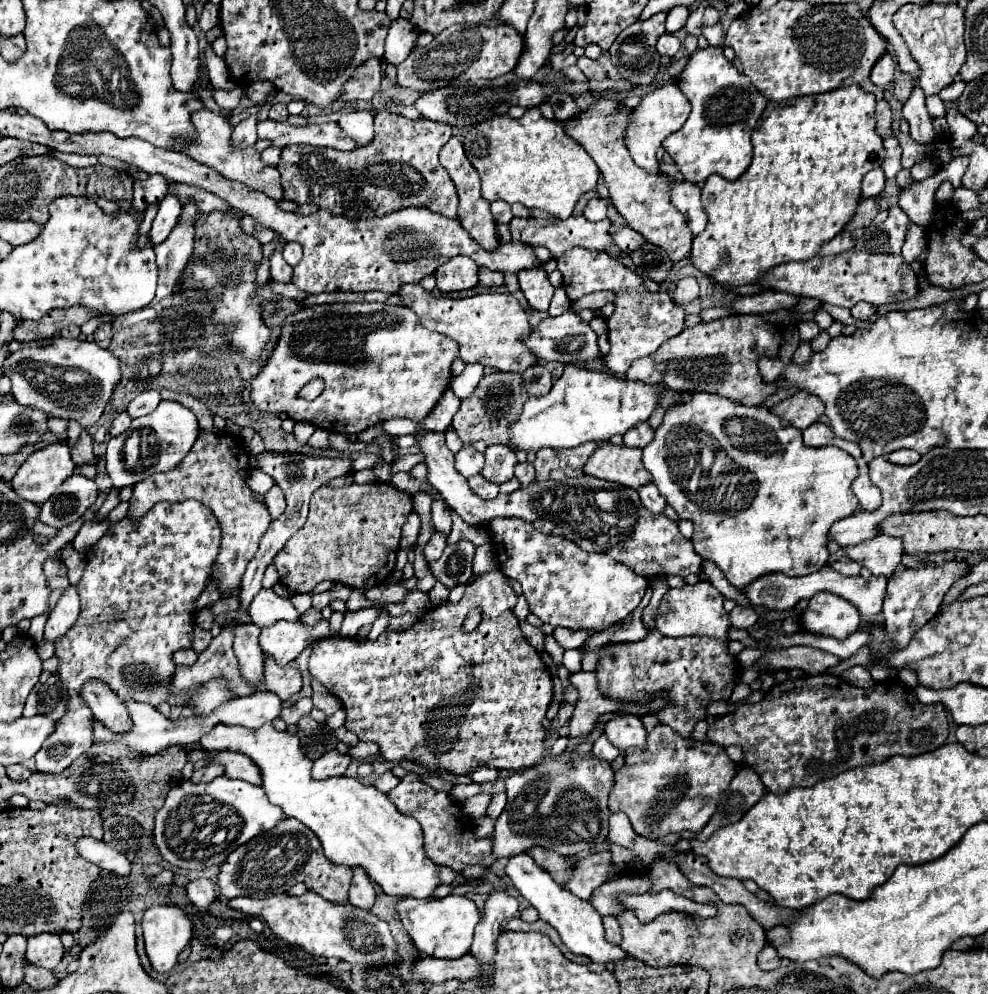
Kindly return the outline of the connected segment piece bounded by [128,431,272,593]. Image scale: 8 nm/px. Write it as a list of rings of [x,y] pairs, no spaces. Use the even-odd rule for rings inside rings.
[[[202,431],[194,447],[184,457],[184,461],[180,461],[178,467],[174,467],[172,471],[154,473],[142,479],[140,483],[134,485],[134,493],[130,499],[130,511],[128,511],[130,517],[144,515],[148,509],[152,509],[160,501],[176,503],[176,501],[196,499],[212,509],[212,513],[216,515],[222,527],[222,545],[220,545],[220,555],[214,563],[212,577],[218,579],[222,593],[232,591],[240,585],[244,567],[254,557],[260,537],[264,535],[264,531],[268,529],[272,521],[264,503],[256,501],[252,497],[250,487],[246,485],[246,477],[250,473],[248,459],[250,457],[246,453],[246,445],[242,439]]]

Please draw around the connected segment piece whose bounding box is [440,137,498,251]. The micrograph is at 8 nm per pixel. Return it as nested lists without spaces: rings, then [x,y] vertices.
[[[452,137],[444,149],[440,151],[440,163],[442,167],[448,171],[450,179],[454,181],[456,185],[456,191],[458,191],[458,221],[460,225],[470,233],[470,237],[474,241],[478,241],[486,251],[492,251],[498,247],[498,235],[496,235],[496,223],[494,223],[494,217],[490,213],[490,203],[484,203],[484,199],[480,199],[480,175],[476,175],[476,169],[472,167],[472,163],[468,163],[468,157],[464,155],[464,147],[462,143]]]

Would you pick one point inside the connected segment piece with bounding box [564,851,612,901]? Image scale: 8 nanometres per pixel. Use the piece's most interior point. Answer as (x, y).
(589, 872)

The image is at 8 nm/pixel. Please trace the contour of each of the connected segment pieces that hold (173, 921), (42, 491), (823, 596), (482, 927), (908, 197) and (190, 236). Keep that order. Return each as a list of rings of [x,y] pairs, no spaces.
[[[150,905],[142,919],[146,953],[158,973],[168,973],[176,965],[180,951],[192,937],[192,921],[176,905]]]
[[[54,443],[34,451],[12,479],[12,489],[26,501],[44,503],[74,473],[74,461],[66,443]]]
[[[822,591],[810,599],[810,605],[800,619],[800,625],[806,631],[844,641],[850,633],[858,631],[860,613],[850,601]]]
[[[492,891],[486,899],[484,911],[480,915],[480,921],[474,929],[474,941],[472,941],[472,955],[482,961],[484,969],[490,967],[492,955],[494,955],[494,943],[500,935],[500,925],[506,919],[512,919],[518,913],[518,901],[508,891]]]
[[[932,175],[924,181],[912,183],[912,187],[904,187],[898,195],[898,205],[900,209],[910,217],[910,221],[918,223],[920,227],[928,227],[932,221],[932,211],[934,211],[934,193],[940,187],[942,177]]]
[[[188,203],[182,207],[182,215],[178,225],[172,229],[168,239],[154,247],[156,263],[158,263],[158,289],[156,299],[164,299],[172,295],[178,287],[178,277],[188,263],[188,257],[194,249],[194,221],[196,221],[196,205]]]

